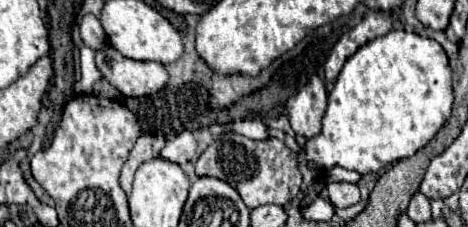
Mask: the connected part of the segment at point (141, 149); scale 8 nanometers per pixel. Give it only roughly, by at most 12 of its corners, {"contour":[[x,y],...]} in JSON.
{"contour":[[143,132],[121,170],[129,194],[137,166],[155,158],[165,138]]}

